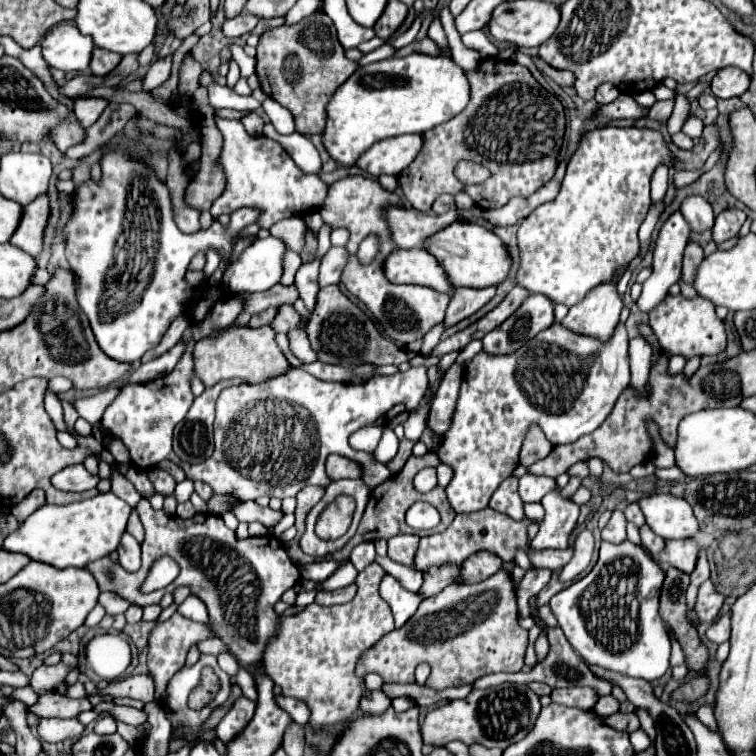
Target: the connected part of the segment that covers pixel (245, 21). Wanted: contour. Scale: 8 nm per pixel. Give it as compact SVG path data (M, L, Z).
M240 14L240 16L232 18L232 20L226 20L222 30L224 30L224 34L228 38L238 38L238 36L248 34L256 26L256 22L258 22L258 18L254 18L252 14Z

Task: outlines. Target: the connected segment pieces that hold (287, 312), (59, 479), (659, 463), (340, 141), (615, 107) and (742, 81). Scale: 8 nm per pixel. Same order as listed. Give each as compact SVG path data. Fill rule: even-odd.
M280 306L280 310L278 310L278 316L274 318L274 322L272 322L272 326L274 326L274 330L276 332L290 332L290 330L296 330L296 328L302 328L302 326L306 326L308 324L308 320L306 318L302 318L296 310L294 310L294 306Z
M72 464L62 468L60 472L54 474L52 478L52 486L60 488L60 490L70 490L70 492L82 492L82 490L90 490L96 488L96 484L100 482L98 476L90 474L84 464Z
M654 440L654 442L656 442L656 446L654 446L654 464L656 464L656 468L670 468L670 466L674 466L674 450L670 450L660 440Z
M412 52L404 58L388 58L360 66L332 96L328 104L328 124L322 134L328 154L342 166L354 166L356 160L374 144L400 134L422 134L438 124L458 116L470 102L470 82L466 72L448 56L428 56ZM378 76L386 76L388 84L380 84Z
M620 94L618 100L614 100L608 106L600 106L598 118L594 118L592 122L586 124L586 130L594 130L594 128L602 128L606 122L616 120L616 118L644 118L650 112L650 108L642 108L640 104L636 104L636 100L632 96Z
M722 68L712 78L712 92L718 98L736 98L748 90L750 76L738 68Z

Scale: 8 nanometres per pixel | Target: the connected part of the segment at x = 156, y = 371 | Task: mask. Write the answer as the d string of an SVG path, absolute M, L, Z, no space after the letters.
M178 342L172 350L168 350L168 352L166 352L166 354L162 354L160 358L156 358L156 360L152 360L152 362L142 364L142 366L140 366L132 376L130 376L128 384L130 384L130 382L146 382L146 380L158 378L160 374L170 372L170 370L172 370L172 366L176 366L178 356L182 356L182 350L184 350L184 346L182 346L182 342Z

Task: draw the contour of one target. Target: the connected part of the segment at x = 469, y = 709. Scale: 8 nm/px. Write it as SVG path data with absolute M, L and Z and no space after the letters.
M504 682L486 690L472 690L462 700L452 700L432 712L428 712L422 724L422 740L432 746L444 746L452 740L464 744L482 744L486 748L508 748L510 744L522 740L534 726L540 714L540 698L534 690L524 684Z

